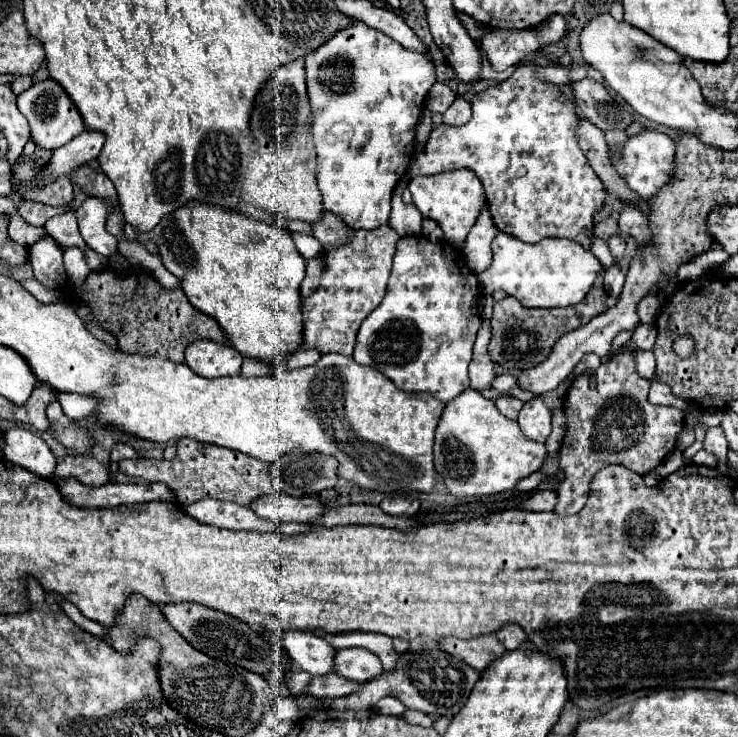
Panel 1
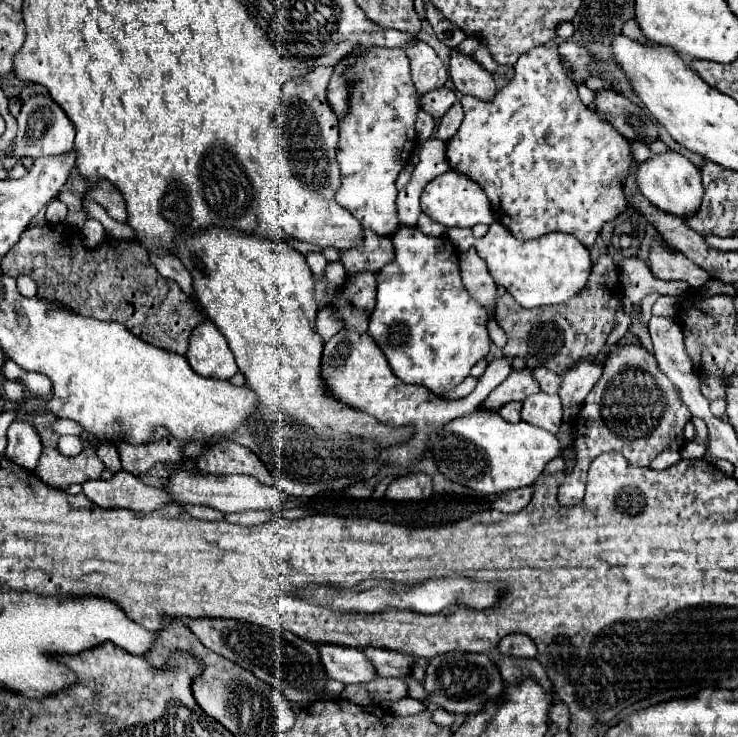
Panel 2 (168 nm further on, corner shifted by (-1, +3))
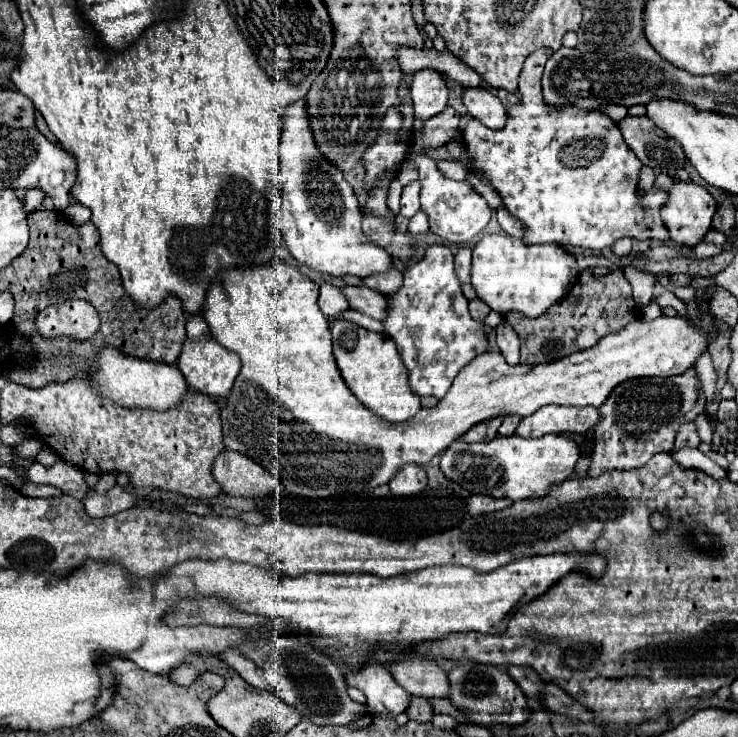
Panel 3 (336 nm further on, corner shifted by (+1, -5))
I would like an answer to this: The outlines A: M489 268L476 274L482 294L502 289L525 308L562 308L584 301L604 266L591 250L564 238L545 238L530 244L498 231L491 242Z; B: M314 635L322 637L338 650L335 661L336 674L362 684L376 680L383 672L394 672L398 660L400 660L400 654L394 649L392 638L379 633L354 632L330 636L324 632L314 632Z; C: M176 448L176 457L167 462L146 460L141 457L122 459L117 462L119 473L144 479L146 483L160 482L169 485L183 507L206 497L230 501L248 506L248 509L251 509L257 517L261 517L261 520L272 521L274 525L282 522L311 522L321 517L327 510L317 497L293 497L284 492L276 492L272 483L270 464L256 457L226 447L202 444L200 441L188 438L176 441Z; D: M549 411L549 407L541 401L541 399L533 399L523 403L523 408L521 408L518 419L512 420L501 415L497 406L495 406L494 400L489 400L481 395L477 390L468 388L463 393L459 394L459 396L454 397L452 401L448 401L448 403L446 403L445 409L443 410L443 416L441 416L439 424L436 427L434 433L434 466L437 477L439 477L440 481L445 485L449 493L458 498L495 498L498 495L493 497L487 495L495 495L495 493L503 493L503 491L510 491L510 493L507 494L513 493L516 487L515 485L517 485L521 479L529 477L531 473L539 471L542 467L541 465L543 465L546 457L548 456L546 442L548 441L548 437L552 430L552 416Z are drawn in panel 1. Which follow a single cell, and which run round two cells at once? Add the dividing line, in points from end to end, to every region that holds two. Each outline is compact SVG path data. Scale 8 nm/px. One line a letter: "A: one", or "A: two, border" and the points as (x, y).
A: one
B: two, border (338, 650), (350, 646), (368, 648), (380, 660), (384, 671)
C: two, border (275, 492), (257, 496), (248, 505)
D: two, border (516, 419), (520, 429), (527, 436), (545, 442)

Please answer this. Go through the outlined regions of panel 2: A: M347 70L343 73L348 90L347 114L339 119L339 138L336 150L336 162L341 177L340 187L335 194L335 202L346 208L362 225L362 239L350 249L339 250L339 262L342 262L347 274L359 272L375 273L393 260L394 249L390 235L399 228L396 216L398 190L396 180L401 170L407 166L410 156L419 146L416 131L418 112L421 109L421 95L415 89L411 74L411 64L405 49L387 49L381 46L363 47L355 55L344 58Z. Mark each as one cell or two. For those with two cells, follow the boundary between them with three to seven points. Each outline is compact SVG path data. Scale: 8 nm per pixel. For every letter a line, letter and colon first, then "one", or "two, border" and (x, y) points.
A: two, border (363, 231), (371, 229), (379, 235), (389, 236)

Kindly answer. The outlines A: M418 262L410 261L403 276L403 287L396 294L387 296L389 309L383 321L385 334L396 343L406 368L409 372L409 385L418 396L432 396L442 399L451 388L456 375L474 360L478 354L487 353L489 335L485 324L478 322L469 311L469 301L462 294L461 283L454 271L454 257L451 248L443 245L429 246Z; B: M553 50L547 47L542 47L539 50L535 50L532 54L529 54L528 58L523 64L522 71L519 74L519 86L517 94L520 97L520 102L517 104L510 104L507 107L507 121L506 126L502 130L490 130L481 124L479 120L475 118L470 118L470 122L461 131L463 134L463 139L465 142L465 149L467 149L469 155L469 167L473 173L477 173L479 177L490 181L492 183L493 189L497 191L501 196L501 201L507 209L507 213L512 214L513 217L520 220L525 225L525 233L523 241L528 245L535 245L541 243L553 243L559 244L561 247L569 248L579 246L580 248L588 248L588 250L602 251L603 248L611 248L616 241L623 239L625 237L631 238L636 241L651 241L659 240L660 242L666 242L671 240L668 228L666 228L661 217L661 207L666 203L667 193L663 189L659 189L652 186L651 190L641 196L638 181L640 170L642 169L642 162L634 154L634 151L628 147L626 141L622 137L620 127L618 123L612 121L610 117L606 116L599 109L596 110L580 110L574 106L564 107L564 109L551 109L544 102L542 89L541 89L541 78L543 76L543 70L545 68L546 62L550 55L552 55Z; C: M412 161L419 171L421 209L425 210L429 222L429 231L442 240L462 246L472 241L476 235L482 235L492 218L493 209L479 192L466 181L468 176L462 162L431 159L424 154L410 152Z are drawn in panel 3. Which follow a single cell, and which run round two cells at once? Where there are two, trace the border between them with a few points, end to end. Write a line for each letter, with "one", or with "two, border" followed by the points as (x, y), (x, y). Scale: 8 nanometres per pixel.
A: one
B: one
C: two, border (437, 162), (437, 167), (447, 177), (459, 181), (464, 180)

